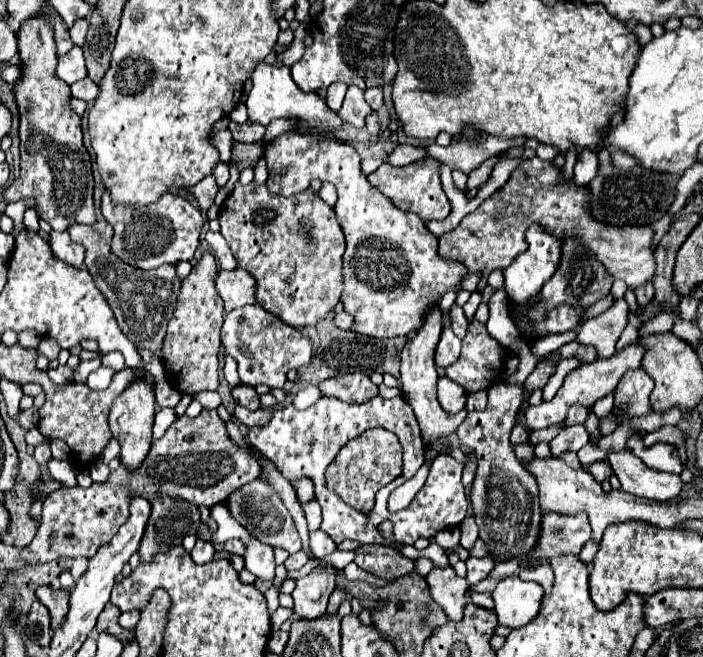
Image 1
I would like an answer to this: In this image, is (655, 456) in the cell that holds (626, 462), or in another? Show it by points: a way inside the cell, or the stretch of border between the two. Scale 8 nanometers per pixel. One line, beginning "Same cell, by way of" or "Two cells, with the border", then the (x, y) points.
Two cells, with the border (627, 448), (642, 459), (651, 469), (680, 475)

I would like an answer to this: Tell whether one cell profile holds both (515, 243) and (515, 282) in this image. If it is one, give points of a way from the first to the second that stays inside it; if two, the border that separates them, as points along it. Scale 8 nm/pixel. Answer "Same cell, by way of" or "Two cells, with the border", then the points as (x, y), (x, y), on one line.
Two cells, with the border (503, 270), (508, 265), (511, 265), (512, 261), (520, 253), (526, 251), (525, 234), (534, 223)

